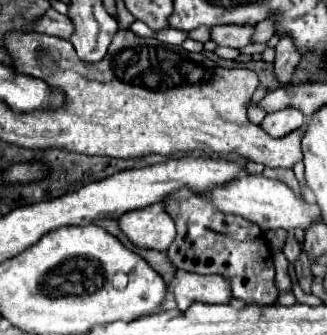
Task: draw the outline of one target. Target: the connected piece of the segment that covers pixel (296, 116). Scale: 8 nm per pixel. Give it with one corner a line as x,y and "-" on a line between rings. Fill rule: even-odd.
277,110
275,114
267,114
261,122
261,128
267,130
273,138
281,138
305,124
305,116
299,110

